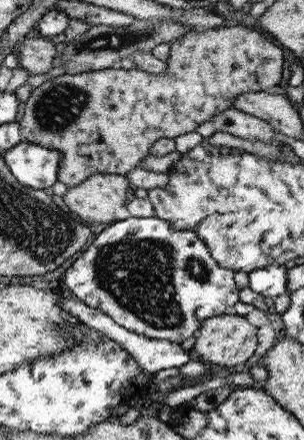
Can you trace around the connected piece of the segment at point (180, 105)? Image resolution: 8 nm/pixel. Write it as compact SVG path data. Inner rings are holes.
M243 26L215 27L192 30L176 37L170 43L165 63L166 71L156 75L136 67L127 70L113 67L47 79L33 88L27 101L21 105L18 128L23 141L60 153L57 181L67 188L75 187L94 174L125 176L148 155L154 141L191 133L200 123L229 108L236 95L266 91L277 85L283 71L283 50L258 32Z

